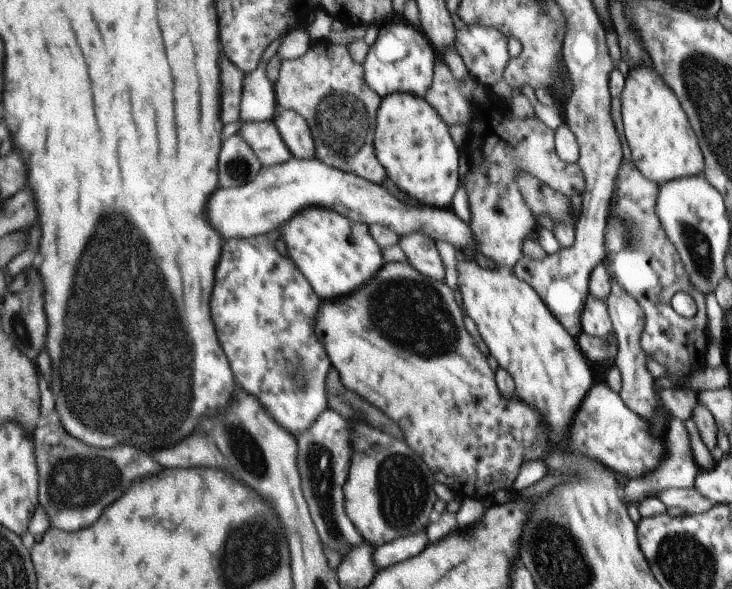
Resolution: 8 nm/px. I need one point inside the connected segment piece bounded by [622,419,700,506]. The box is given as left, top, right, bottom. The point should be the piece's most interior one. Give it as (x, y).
(677, 470)

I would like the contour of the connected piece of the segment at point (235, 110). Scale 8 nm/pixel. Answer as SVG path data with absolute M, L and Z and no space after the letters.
M220 50L220 72L222 72L222 96L220 96L220 102L222 102L222 122L224 124L230 124L230 122L241 121L240 114L240 90L242 90L242 78L244 74L240 74L240 70L228 60L222 56L222 50Z

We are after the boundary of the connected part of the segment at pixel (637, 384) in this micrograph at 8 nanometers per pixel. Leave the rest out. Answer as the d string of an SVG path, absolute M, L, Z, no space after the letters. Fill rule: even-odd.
M612 280L611 294L605 300L607 309L613 324L613 333L615 334L619 351L615 356L614 364L618 367L622 375L622 388L619 395L628 408L632 409L638 416L645 421L656 422L660 417L661 411L657 406L657 398L655 397L655 384L651 372L647 369L648 356L641 347L641 336L645 325L645 314L638 301L632 295L628 295L624 287Z

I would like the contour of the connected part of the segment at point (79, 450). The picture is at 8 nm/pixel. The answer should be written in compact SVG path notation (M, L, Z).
M48 424L35 430L35 455L39 472L39 504L48 514L51 526L74 532L92 526L102 510L120 498L128 486L142 476L156 474L162 466L132 446L92 448L66 432L60 425Z

